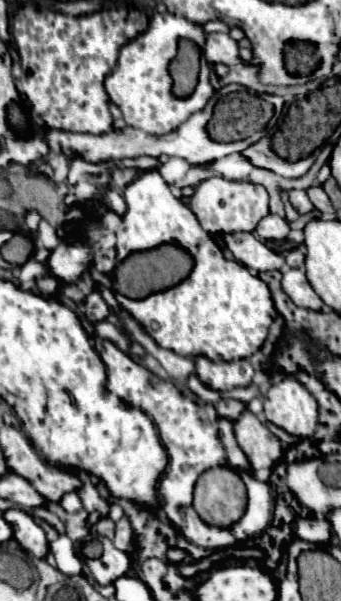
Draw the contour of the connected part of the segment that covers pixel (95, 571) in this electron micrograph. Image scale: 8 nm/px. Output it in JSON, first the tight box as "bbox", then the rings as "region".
{"bbox":[85,538,131,584],"region":[[[99,538],[105,552],[97,560],[85,560],[97,584],[113,584],[117,578],[125,576],[131,568],[131,556],[123,550],[117,550],[111,540]]]}

